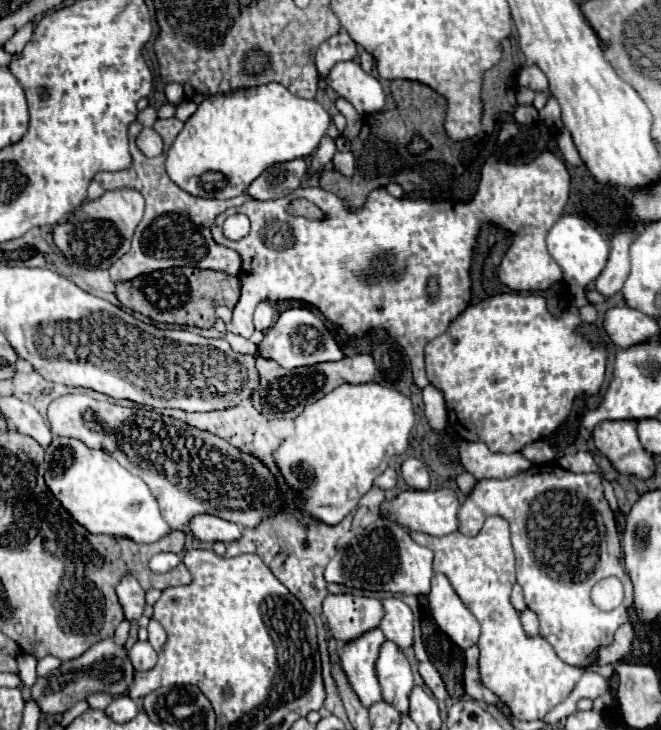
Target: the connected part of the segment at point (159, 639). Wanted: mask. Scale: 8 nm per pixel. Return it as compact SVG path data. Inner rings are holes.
M151 618L151 622L149 622L149 644L157 650L157 652L161 652L163 650L163 646L165 646L165 642L167 642L167 634L165 634L165 630L161 628L161 624L157 622L157 620L153 620Z

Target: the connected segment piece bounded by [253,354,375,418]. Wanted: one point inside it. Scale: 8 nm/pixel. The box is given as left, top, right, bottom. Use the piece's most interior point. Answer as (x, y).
(282, 393)

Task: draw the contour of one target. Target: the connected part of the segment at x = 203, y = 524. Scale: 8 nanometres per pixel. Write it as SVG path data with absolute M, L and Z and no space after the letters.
M195 516L189 522L189 530L201 542L235 542L243 536L243 528L237 524L229 524L217 516Z

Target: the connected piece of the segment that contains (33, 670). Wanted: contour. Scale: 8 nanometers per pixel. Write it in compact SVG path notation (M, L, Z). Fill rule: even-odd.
M21 652L17 656L17 662L19 662L19 676L21 676L23 684L25 684L25 686L21 686L23 696L25 696L25 700L29 700L29 688L33 686L35 678L37 678L37 662L39 662L39 658L33 656L33 654Z

